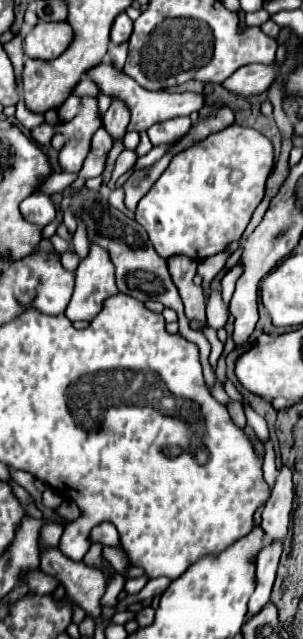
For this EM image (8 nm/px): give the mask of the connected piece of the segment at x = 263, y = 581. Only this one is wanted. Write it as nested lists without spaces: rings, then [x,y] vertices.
[[[281,542],[261,548],[261,552],[257,556],[255,592],[253,592],[251,600],[249,600],[247,618],[251,618],[251,614],[259,614],[259,610],[263,610],[263,606],[269,602],[269,594],[271,594],[277,564],[279,564],[279,556],[281,556]]]

